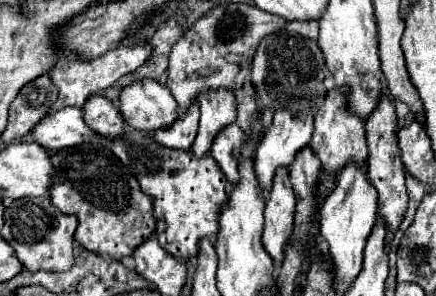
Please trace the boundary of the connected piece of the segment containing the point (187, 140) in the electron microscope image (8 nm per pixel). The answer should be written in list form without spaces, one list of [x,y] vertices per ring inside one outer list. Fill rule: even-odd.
[[[194,103],[182,119],[174,121],[166,131],[156,131],[152,139],[162,147],[188,151],[196,139],[196,129],[198,129],[198,105]]]

